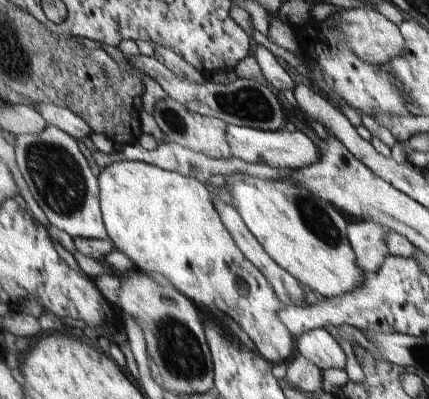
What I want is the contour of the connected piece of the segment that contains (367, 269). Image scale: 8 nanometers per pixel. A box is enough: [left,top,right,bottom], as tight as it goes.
[347,222,389,276]

